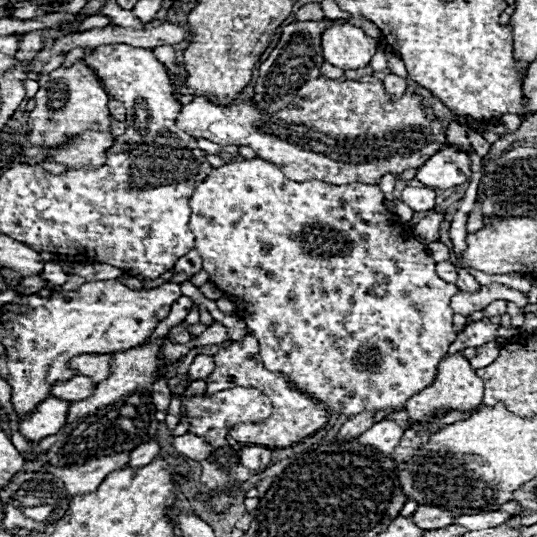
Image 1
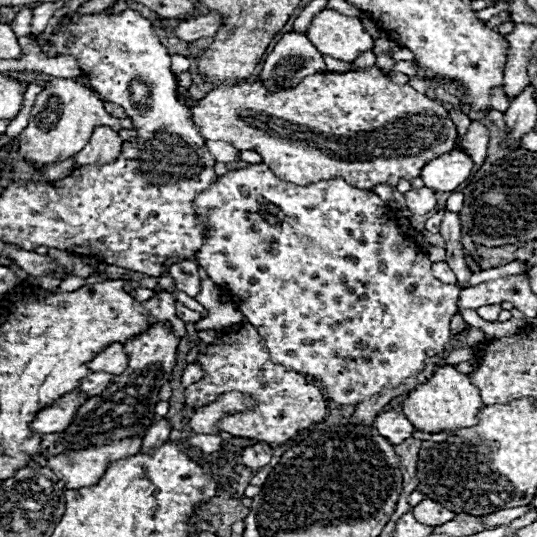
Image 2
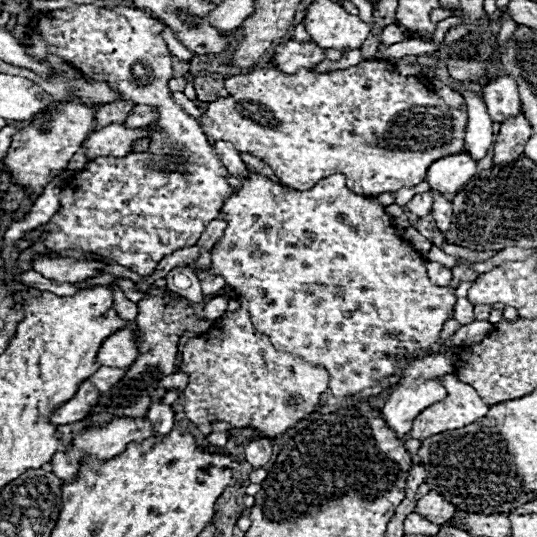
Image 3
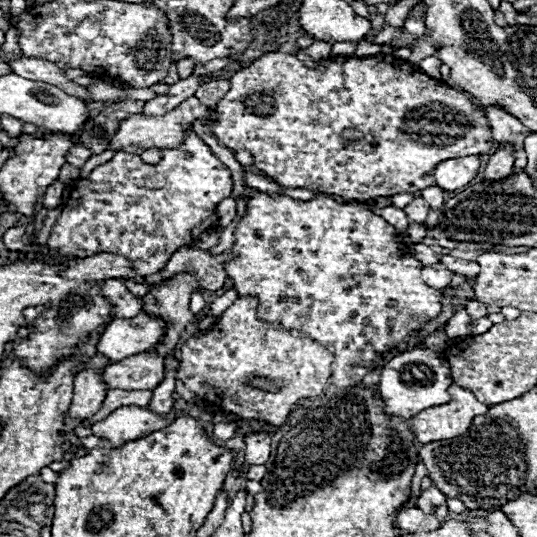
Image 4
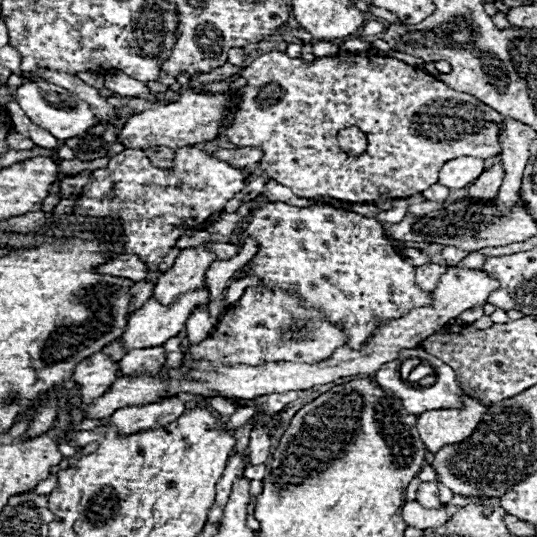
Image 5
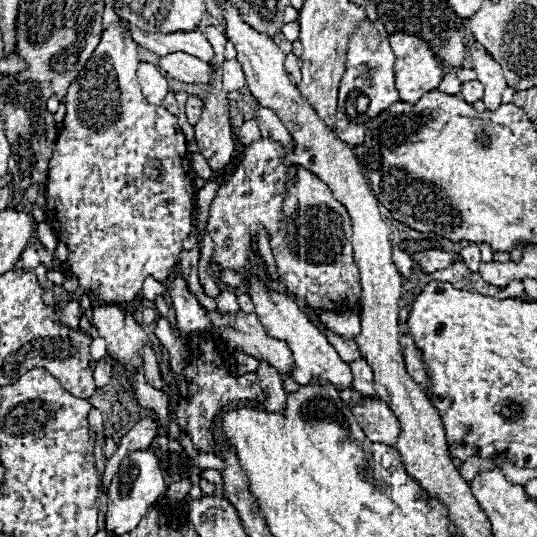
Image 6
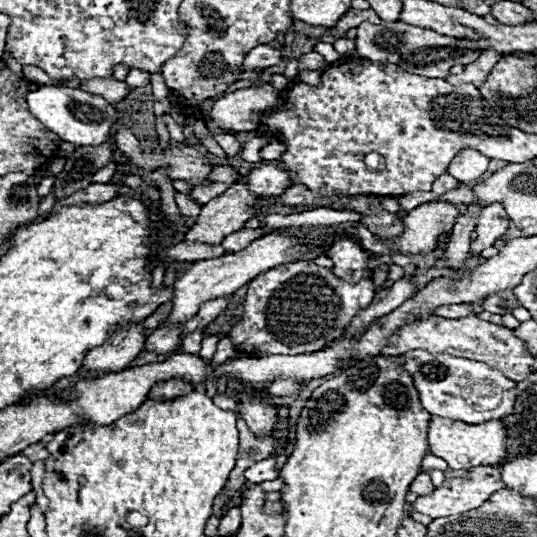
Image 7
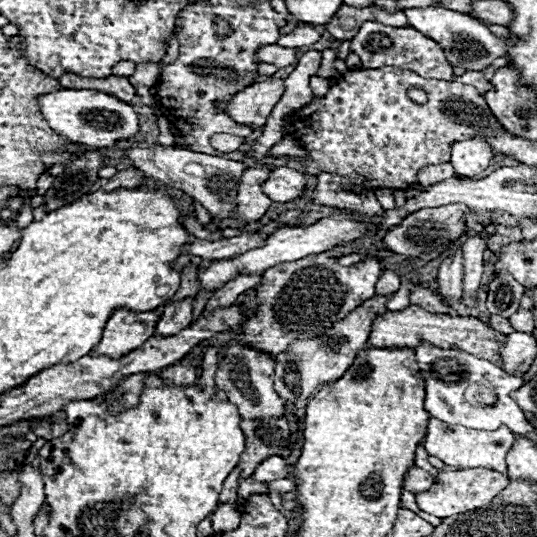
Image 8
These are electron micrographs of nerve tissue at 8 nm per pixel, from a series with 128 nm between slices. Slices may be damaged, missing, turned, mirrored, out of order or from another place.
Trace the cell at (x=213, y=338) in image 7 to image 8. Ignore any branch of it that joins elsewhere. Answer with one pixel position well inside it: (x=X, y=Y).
(x=171, y=455)

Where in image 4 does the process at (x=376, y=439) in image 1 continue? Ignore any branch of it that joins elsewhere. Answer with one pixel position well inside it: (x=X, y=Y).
(x=402, y=400)

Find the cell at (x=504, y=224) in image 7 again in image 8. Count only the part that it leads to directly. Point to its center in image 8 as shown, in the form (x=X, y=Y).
(x=473, y=250)

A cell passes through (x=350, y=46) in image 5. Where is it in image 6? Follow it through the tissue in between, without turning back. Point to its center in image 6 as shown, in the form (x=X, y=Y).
(x=60, y=21)

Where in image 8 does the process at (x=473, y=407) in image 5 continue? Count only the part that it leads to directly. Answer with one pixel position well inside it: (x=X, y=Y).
(x=464, y=448)

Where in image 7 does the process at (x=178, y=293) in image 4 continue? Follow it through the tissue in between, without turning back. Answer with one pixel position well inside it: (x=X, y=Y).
(x=226, y=215)

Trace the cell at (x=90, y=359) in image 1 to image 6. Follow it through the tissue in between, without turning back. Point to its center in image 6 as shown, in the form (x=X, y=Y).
(x=315, y=360)

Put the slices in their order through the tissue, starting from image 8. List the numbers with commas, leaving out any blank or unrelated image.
8, 7, 6, 5, 4, 3, 2, 1

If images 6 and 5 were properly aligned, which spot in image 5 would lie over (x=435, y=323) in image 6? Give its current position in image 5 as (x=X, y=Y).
(x=197, y=429)

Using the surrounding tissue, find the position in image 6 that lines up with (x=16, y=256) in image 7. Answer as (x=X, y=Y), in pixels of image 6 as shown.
(x=282, y=521)

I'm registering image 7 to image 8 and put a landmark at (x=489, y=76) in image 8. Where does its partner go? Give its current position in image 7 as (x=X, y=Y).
(x=489, y=76)

